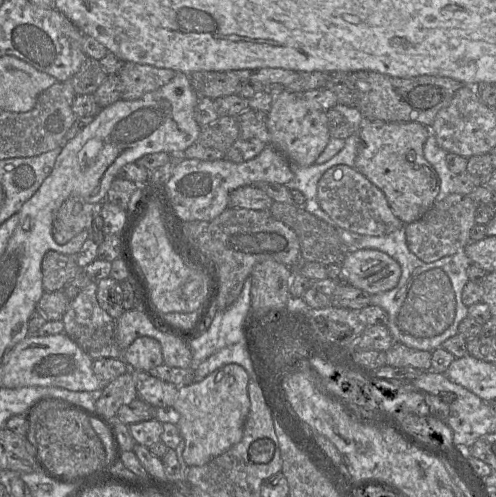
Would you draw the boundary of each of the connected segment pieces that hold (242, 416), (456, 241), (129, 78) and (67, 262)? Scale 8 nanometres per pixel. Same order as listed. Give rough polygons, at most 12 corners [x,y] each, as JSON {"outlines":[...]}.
{"outlines":[[[229,363],[178,387],[189,467],[241,441],[249,374]],[[451,193],[405,224],[409,250],[425,263],[470,243],[478,205]],[[127,62],[122,99],[139,99],[170,82],[169,68]],[[48,251],[43,288],[61,291],[81,270],[76,256]]]}

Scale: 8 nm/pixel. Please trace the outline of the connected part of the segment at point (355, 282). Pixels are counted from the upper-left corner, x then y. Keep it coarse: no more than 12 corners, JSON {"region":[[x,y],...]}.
{"region":[[379,250],[347,251],[345,283],[369,294],[391,290],[399,263]]}

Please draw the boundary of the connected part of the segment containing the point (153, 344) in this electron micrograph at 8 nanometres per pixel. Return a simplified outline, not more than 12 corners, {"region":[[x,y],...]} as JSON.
{"region":[[136,338],[122,358],[132,371],[164,363],[159,341]]}

